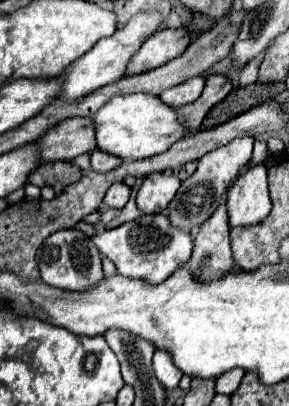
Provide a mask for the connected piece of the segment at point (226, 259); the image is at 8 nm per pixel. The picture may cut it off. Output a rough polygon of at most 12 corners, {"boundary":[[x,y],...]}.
{"boundary":[[226,201],[198,229],[190,271],[210,281],[232,271]]}

